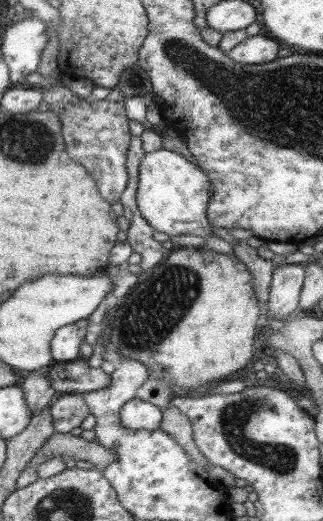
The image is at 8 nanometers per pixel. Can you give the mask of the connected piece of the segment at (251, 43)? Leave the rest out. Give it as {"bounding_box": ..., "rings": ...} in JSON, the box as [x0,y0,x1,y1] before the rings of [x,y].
{"bounding_box":[225,35,277,64],"rings":[[[257,35],[245,38],[225,53],[237,63],[263,64],[263,62],[271,62],[275,58],[275,52],[277,52],[277,44],[273,40]]]}

